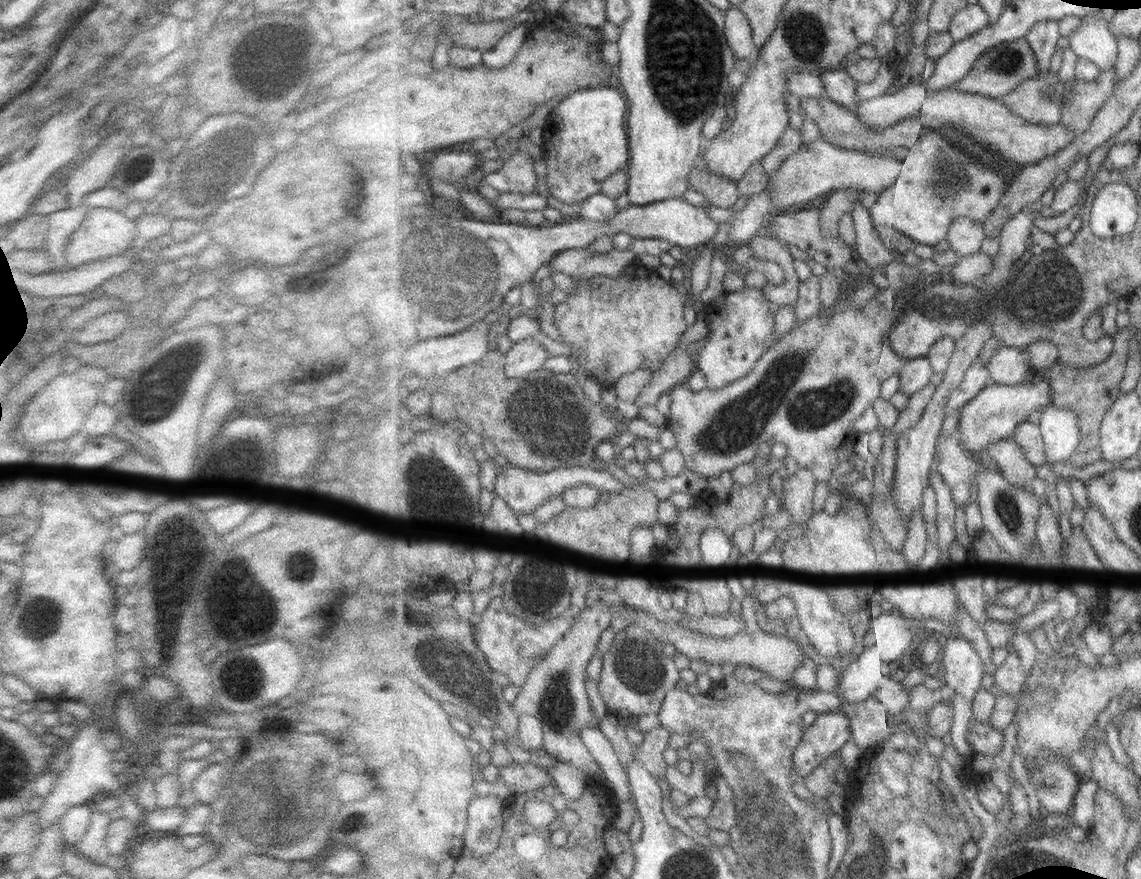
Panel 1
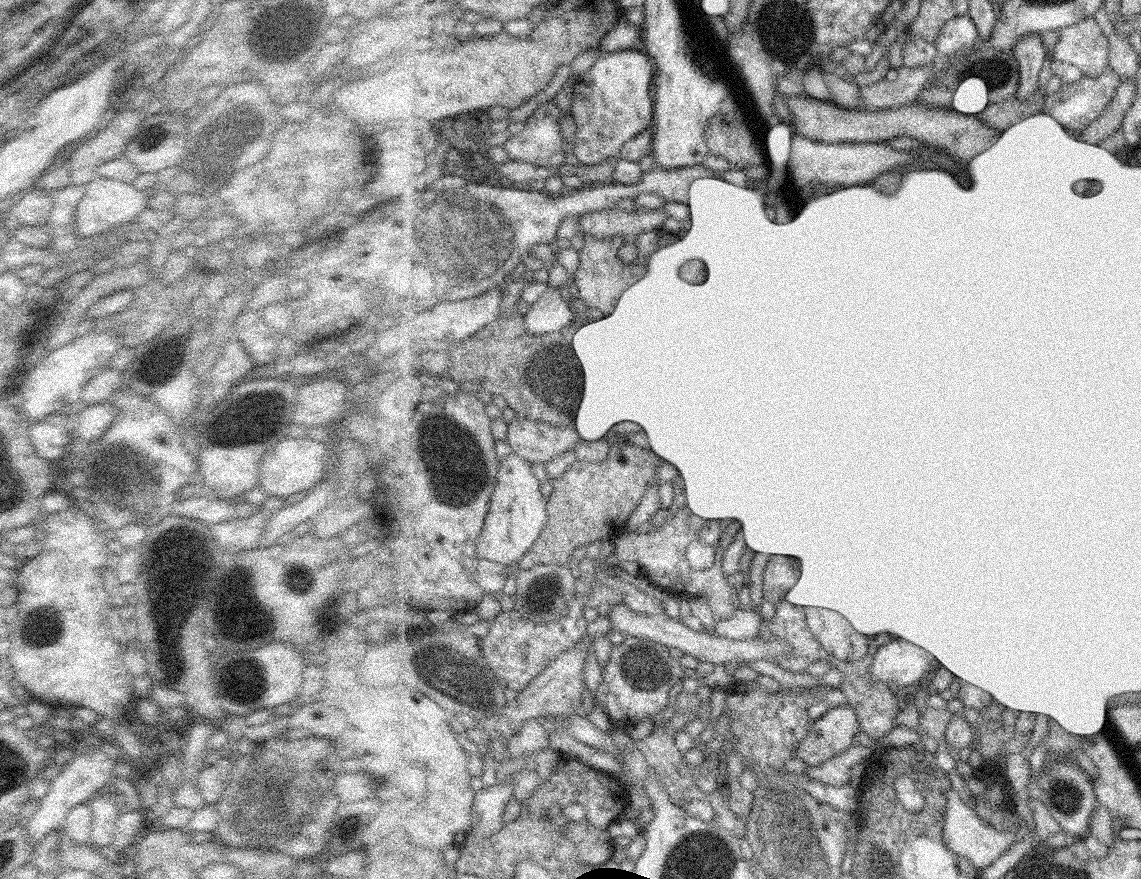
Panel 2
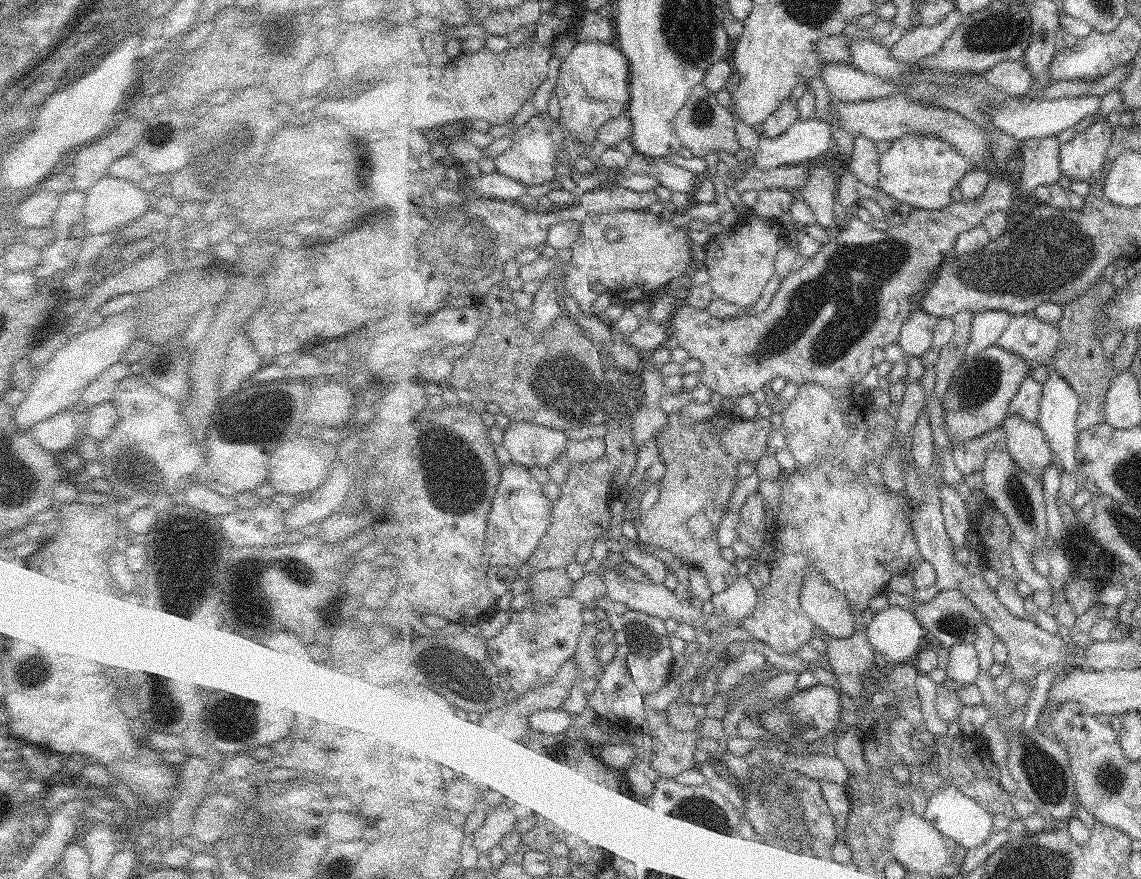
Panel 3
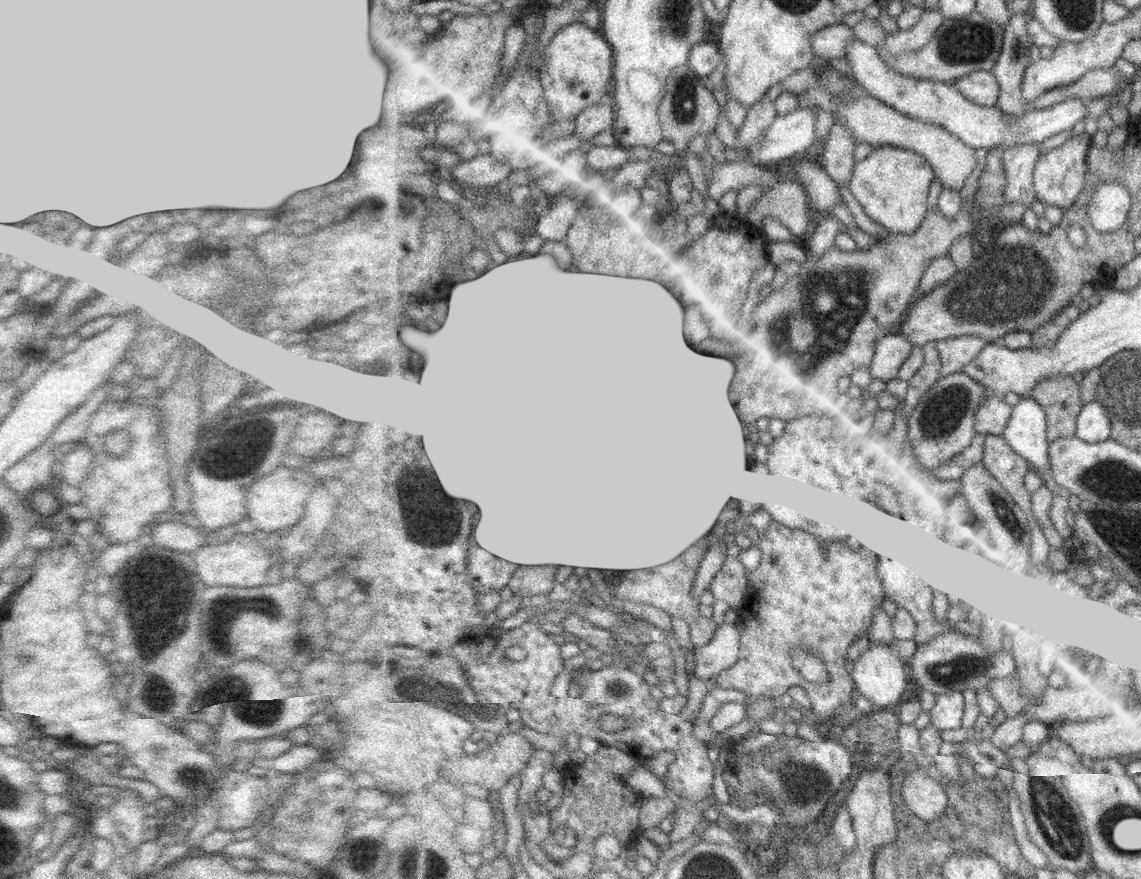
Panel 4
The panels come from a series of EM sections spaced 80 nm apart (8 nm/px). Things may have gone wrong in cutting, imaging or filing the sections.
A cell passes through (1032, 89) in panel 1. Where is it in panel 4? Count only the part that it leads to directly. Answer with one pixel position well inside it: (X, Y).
(981, 87)

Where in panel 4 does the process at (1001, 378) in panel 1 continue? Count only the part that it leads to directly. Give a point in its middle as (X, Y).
(1140, 320)

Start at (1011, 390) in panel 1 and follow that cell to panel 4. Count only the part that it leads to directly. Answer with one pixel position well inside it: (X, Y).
(943, 428)

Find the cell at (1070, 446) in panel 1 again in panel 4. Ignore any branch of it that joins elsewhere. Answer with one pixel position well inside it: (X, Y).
(1027, 433)

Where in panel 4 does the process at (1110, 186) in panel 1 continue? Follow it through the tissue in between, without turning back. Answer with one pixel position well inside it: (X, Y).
(1109, 208)

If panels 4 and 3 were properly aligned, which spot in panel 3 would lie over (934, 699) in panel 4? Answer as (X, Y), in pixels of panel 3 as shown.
(951, 649)

